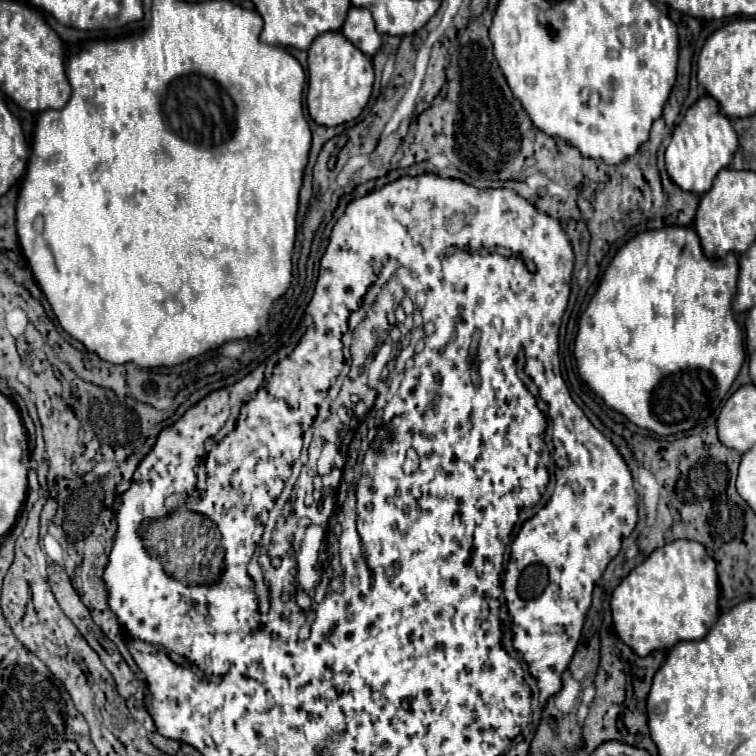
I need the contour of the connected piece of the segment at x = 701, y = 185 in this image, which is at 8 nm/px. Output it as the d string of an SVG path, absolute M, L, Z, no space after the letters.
M704 94L696 100L696 104L688 108L684 118L676 126L672 142L666 148L666 170L682 190L704 194L712 188L716 174L730 164L736 148L738 140L730 120L720 114L718 102L710 94Z

